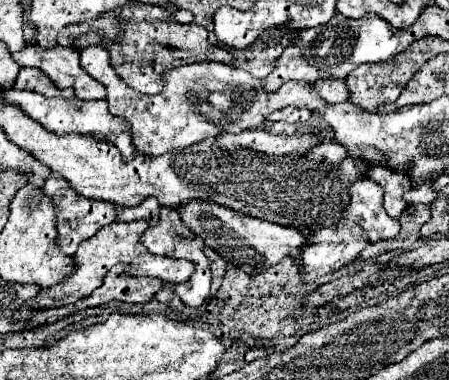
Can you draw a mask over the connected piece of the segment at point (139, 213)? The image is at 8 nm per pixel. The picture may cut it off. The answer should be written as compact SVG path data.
M149 196L149 198L145 198L143 204L139 204L139 206L121 208L119 214L117 214L117 220L119 220L119 222L121 222L121 220L125 220L125 222L129 222L129 220L147 220L149 226L155 226L157 220L159 220L159 208L161 208L159 202Z

